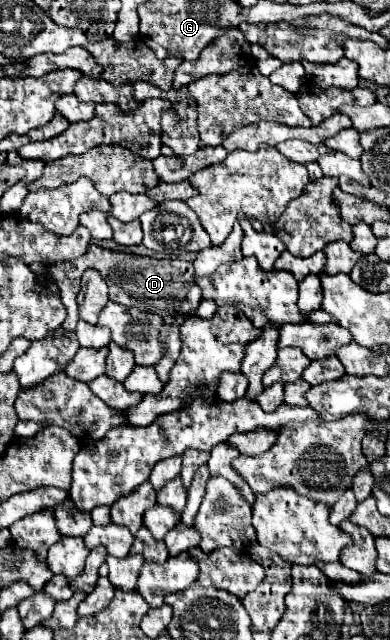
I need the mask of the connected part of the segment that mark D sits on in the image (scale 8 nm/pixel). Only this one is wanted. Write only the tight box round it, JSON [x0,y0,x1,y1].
[47,244,201,330]

